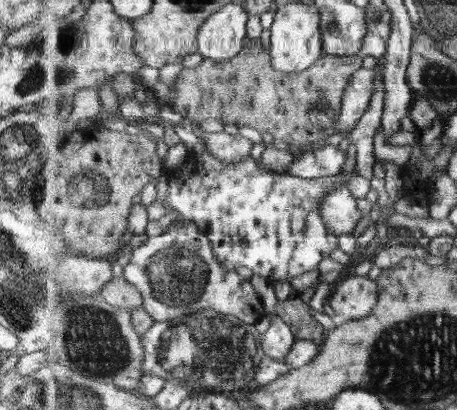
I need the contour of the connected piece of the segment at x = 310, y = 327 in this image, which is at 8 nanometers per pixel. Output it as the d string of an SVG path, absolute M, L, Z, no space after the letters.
M293 289L286 301L278 301L276 311L293 328L297 340L325 343L328 330L315 318L312 307L302 299L298 289Z

